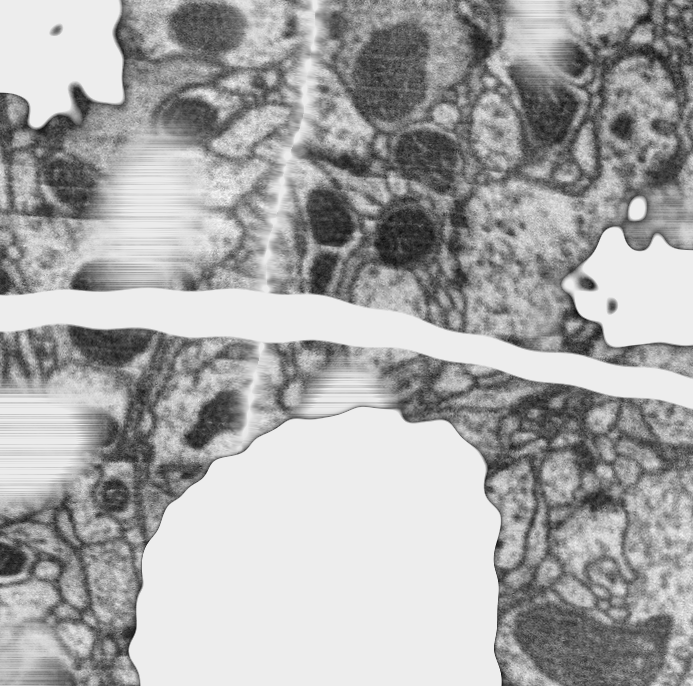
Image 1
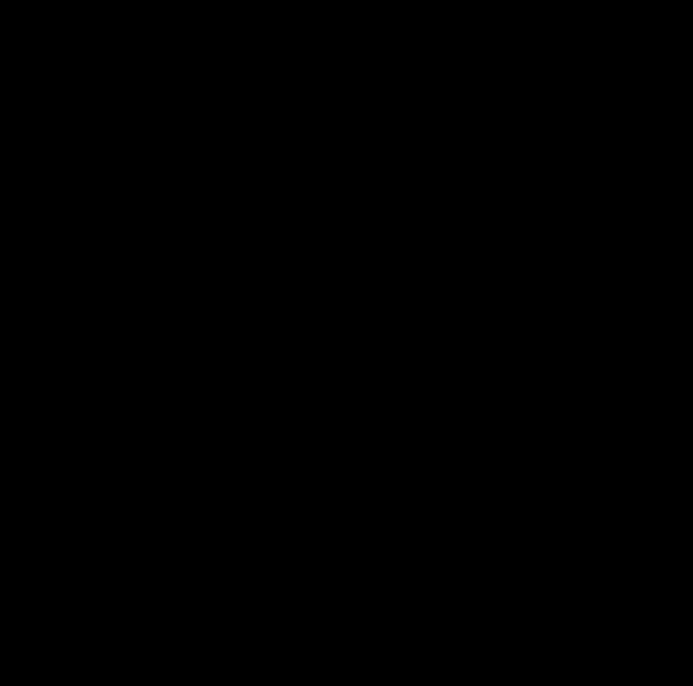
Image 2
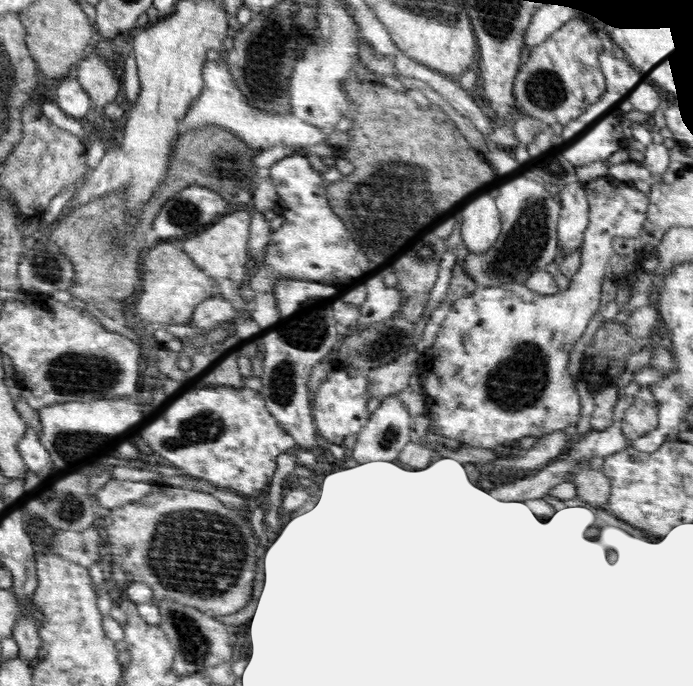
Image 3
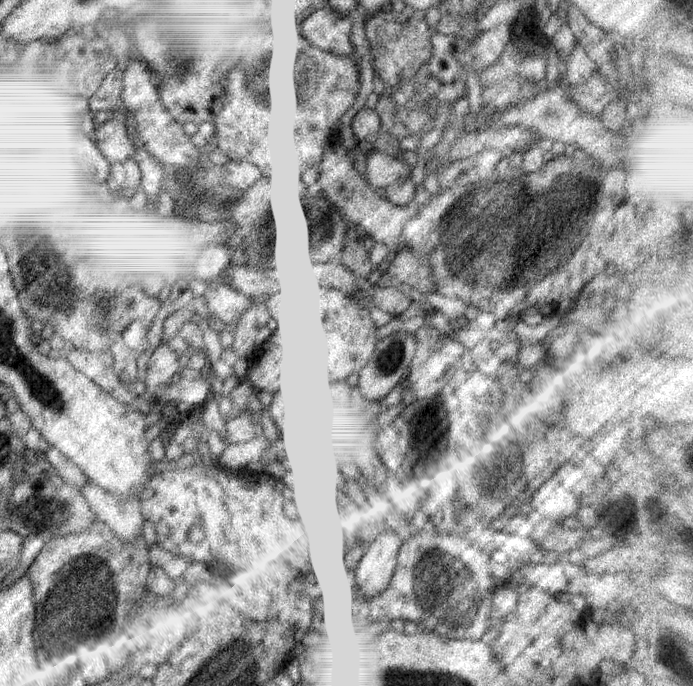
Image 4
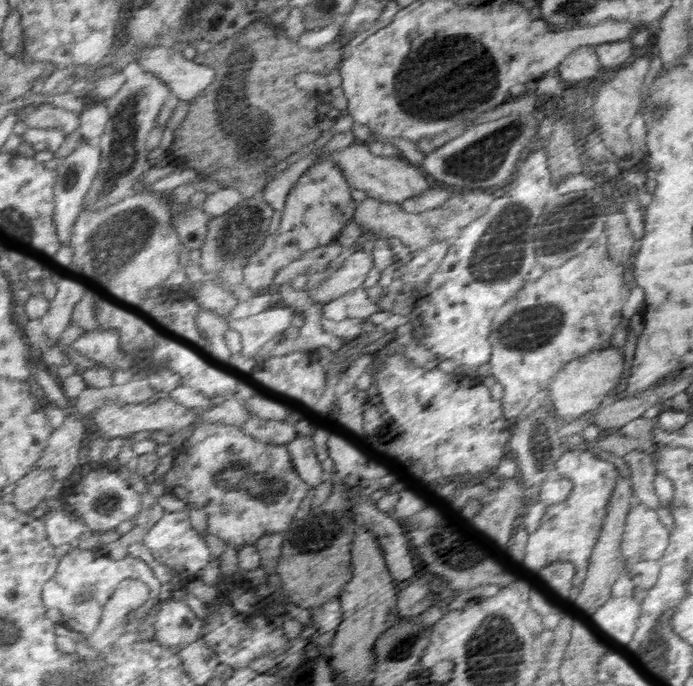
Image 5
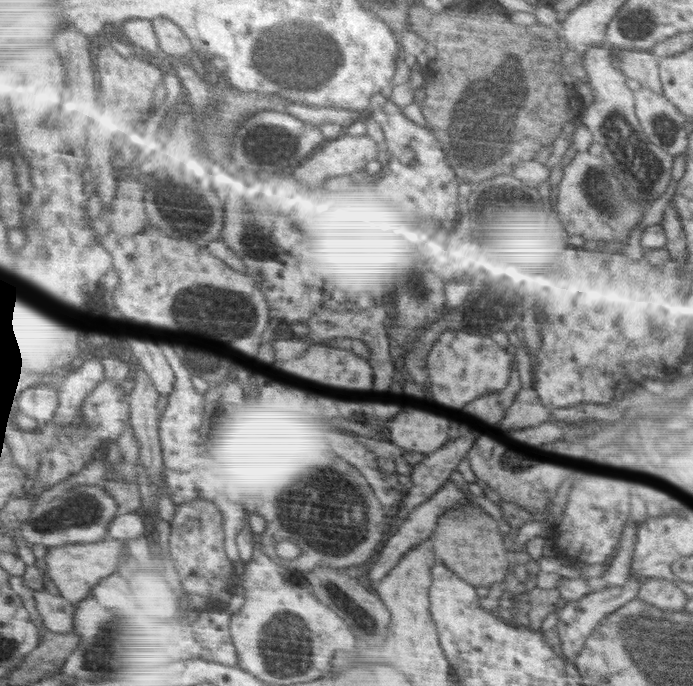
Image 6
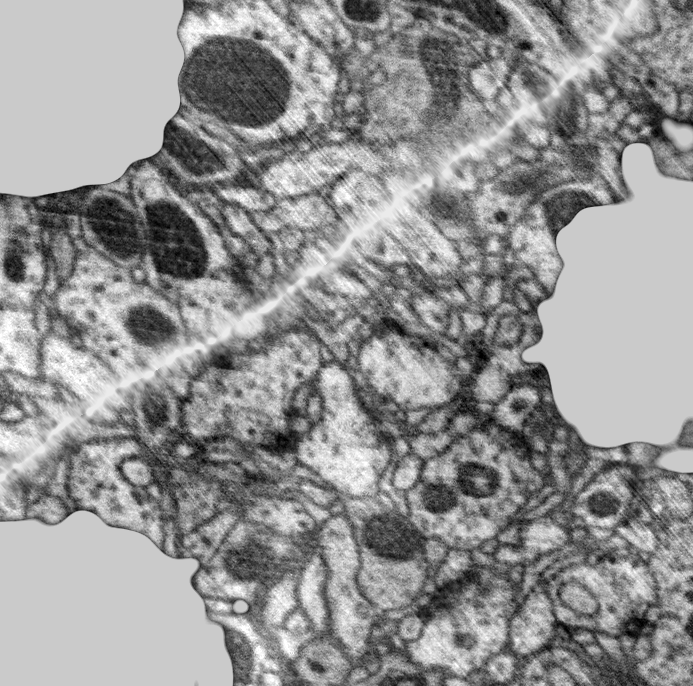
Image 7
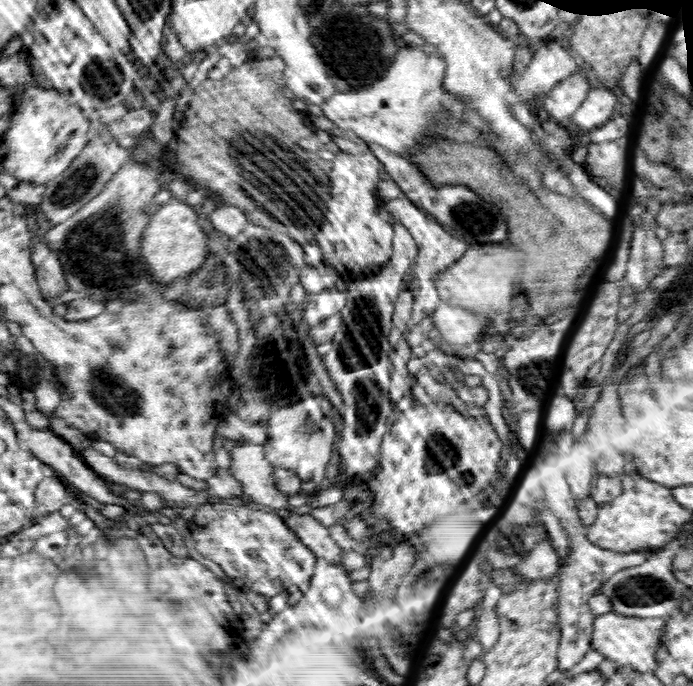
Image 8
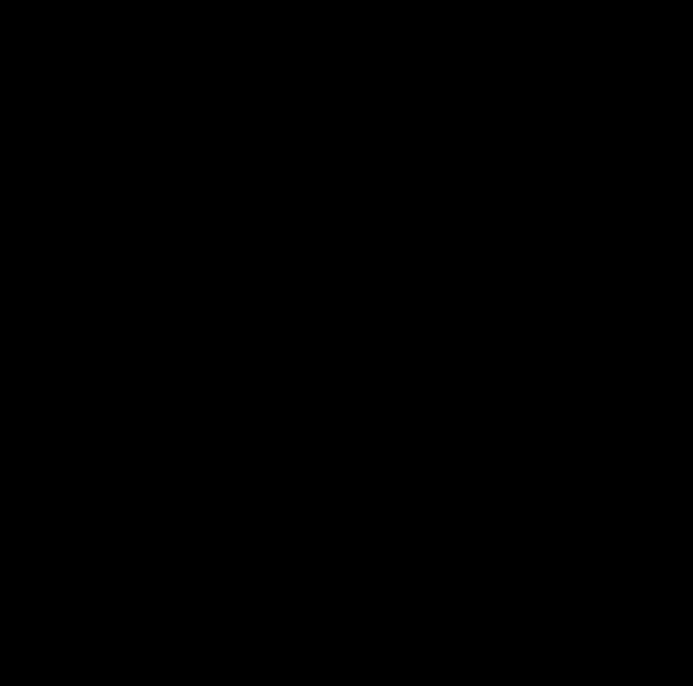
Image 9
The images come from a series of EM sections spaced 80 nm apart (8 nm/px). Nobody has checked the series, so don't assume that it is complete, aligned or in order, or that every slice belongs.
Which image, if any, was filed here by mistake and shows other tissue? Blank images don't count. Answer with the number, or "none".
4

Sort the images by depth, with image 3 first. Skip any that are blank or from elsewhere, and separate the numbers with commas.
3, 8, 1, 6, 5, 7

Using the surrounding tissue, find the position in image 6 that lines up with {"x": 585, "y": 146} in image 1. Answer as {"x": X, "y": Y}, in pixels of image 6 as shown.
{"x": 670, "y": 211}

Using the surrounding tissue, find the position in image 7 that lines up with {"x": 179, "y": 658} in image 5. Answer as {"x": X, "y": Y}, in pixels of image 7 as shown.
{"x": 525, "y": 657}

